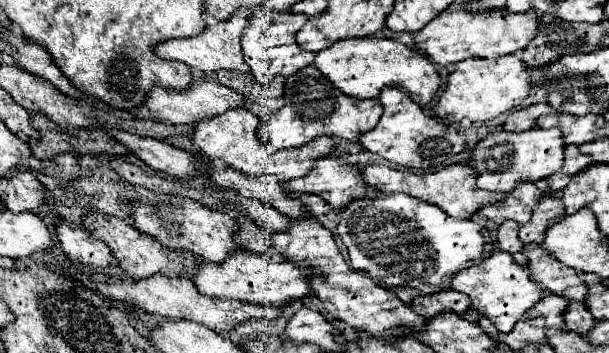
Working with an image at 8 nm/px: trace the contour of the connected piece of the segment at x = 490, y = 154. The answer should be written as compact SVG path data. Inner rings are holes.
M558 127L552 129L530 129L524 133L490 133L488 137L506 137L504 143L494 145L494 147L484 147L484 143L478 143L478 147L472 151L470 167L478 171L478 187L486 191L508 191L518 187L524 181L536 183L540 179L546 179L558 169L562 169L564 161L564 147L566 143L562 141L562 131Z

